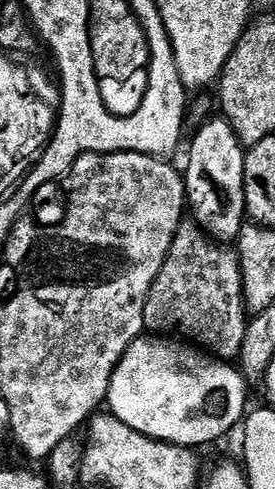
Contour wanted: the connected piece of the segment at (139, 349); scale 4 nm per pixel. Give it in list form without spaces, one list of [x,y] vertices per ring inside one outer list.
[[[140,336],[129,344],[123,359],[117,364],[115,375],[111,377],[106,405],[110,413],[129,424],[129,428],[159,442],[171,442],[174,446],[188,448],[207,446],[222,434],[229,433],[235,425],[238,427],[248,409],[247,382],[231,366],[234,365],[230,361],[220,360],[171,336]]]

